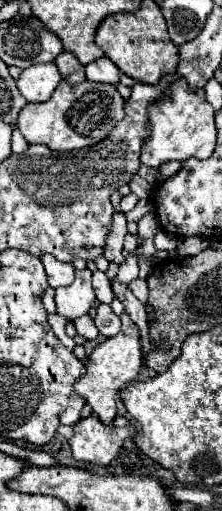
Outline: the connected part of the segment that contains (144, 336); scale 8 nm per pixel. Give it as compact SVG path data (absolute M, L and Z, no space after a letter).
M112 280L112 290L116 294L116 298L124 304L126 314L132 318L132 322L138 326L140 332L140 346L142 346L142 354L146 356L150 352L150 348L154 348L154 342L150 342L150 332L148 332L148 316L146 316L146 308L144 304L128 290L128 286L118 284L116 280Z

